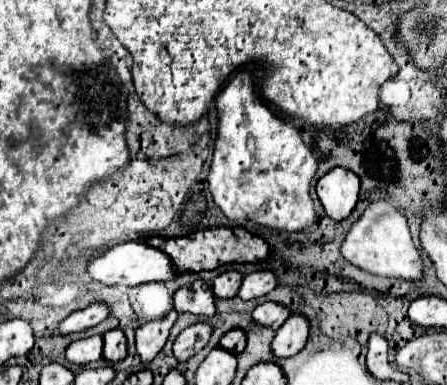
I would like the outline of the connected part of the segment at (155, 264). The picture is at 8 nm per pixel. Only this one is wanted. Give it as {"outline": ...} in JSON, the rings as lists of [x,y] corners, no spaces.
{"outline":[[[143,240],[117,244],[111,250],[107,250],[105,254],[95,254],[95,258],[89,262],[87,270],[93,280],[99,280],[107,286],[113,286],[113,284],[139,286],[139,284],[147,284],[147,282],[169,282],[169,280],[175,280],[181,276],[175,268],[173,260],[165,252],[145,244]]]}

